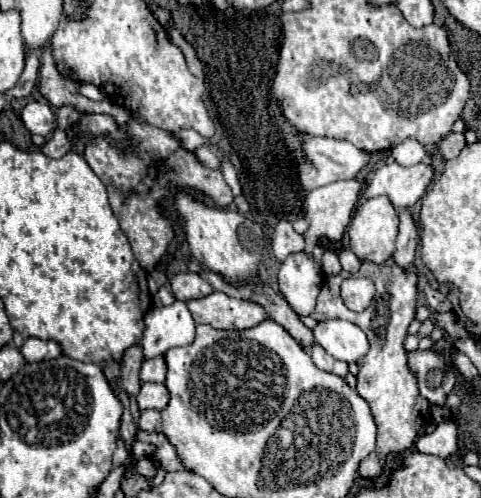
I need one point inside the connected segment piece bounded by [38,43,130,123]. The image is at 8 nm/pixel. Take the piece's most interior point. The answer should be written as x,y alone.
58,91

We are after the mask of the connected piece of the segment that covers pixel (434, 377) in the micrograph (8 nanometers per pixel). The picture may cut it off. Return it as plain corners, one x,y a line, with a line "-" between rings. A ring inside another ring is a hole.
432,349
408,353
408,367
418,379
420,395
428,399
430,405
442,407
454,389
454,369
446,365
446,361

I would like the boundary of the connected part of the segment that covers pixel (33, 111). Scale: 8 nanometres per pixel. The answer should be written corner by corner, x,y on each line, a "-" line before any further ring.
30,101
24,107
24,127
30,133
38,133
38,135
50,135
54,129
54,115
52,109
48,107
48,103
42,101

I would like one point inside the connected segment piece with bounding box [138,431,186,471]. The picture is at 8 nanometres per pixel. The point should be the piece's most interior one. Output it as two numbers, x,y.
165,455

